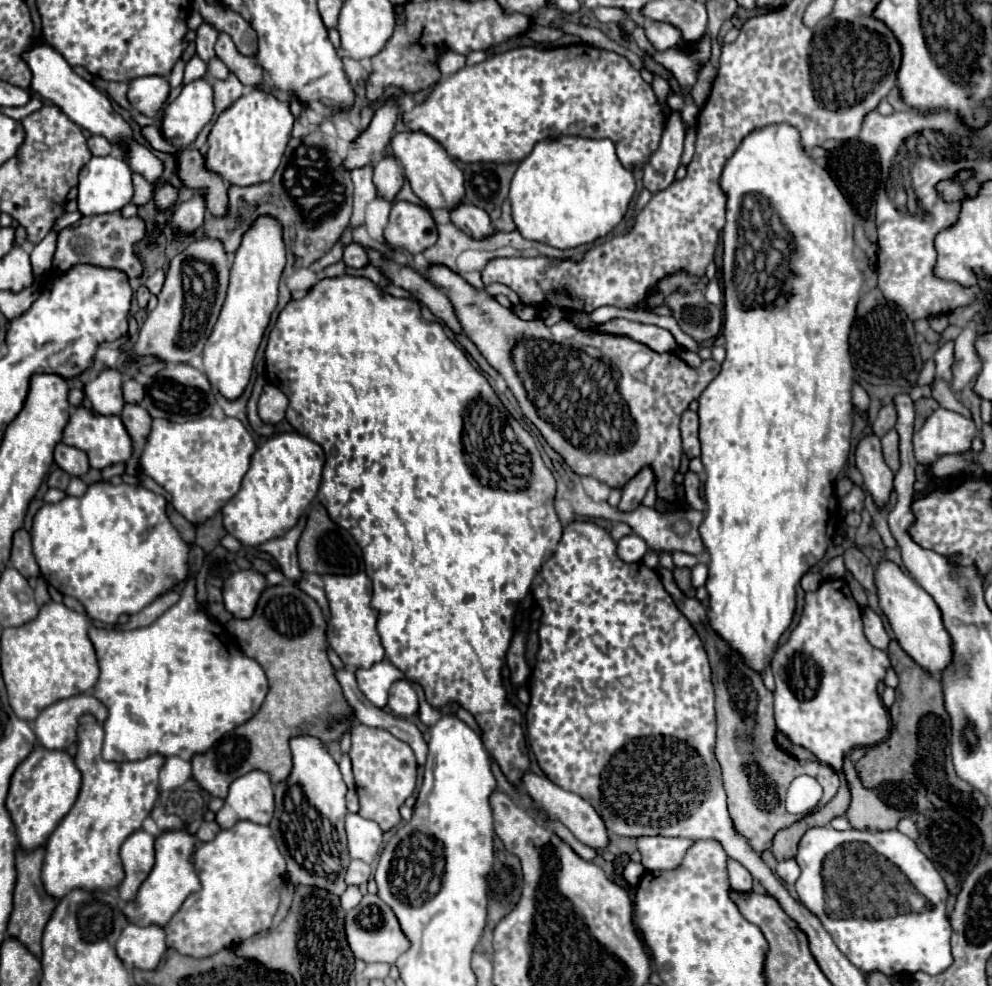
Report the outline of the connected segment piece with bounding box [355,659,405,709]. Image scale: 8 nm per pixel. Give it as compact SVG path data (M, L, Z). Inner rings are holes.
M387 659L373 663L369 669L357 667L355 669L357 675L357 685L359 689L365 693L365 697L375 703L379 709L383 709L387 705L387 693L389 687L397 681L397 679L405 679L405 675L393 667Z

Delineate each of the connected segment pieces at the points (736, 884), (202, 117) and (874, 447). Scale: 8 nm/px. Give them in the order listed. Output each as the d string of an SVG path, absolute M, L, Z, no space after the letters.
M729 859L727 861L727 873L729 873L729 883L735 891L751 891L751 883L753 883L753 877L751 873L739 863L739 861L733 861Z
M207 79L183 85L179 97L163 111L163 137L175 147L189 147L213 117L213 87Z
M875 433L859 441L855 451L855 461L857 461L857 469L865 479L869 493L873 495L875 505L881 509L887 503L889 493L893 489L893 471L883 461L881 443L879 437L875 437Z

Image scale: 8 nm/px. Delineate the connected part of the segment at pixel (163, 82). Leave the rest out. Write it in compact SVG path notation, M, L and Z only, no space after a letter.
M137 77L129 83L129 91L127 97L133 105L133 109L137 109L139 113L147 115L147 117L157 117L169 97L169 83L165 77Z

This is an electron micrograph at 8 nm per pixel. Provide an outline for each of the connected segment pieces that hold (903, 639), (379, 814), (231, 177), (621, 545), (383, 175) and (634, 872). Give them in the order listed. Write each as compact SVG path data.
M881 563L877 567L875 585L881 611L891 623L903 651L927 673L941 675L941 669L945 669L945 665L949 665L949 657L953 657L953 649L949 649L949 633L945 633L945 625L941 625L941 611L933 597L929 597L929 593L925 593L925 589L921 589L895 563Z
M357 725L351 733L351 763L353 763L353 775L359 795L359 815L365 819L373 819L381 825L383 831L389 831L401 821L399 807L405 803L405 799L415 789L417 779L417 759L413 749L393 737L389 731L373 729L367 725Z
M253 89L217 117L207 137L209 149L205 153L205 169L217 173L229 185L245 187L269 181L283 157L291 129L293 115L289 111L289 103L277 99L265 89Z
M627 535L617 543L617 555L625 563L639 563L647 551L649 551L647 543L641 541L641 537L637 535Z
M385 155L381 161L375 163L373 167L373 183L379 191L379 195L387 201L393 201L393 197L399 193L399 189L403 187L403 169L399 165L399 161L391 155Z
M629 861L629 863L627 863L627 867L625 867L625 871L623 871L623 877L627 879L627 883L629 883L629 885L637 887L637 885L639 885L639 881L641 881L641 875L643 875L643 873L645 873L645 867L643 867L641 863Z

